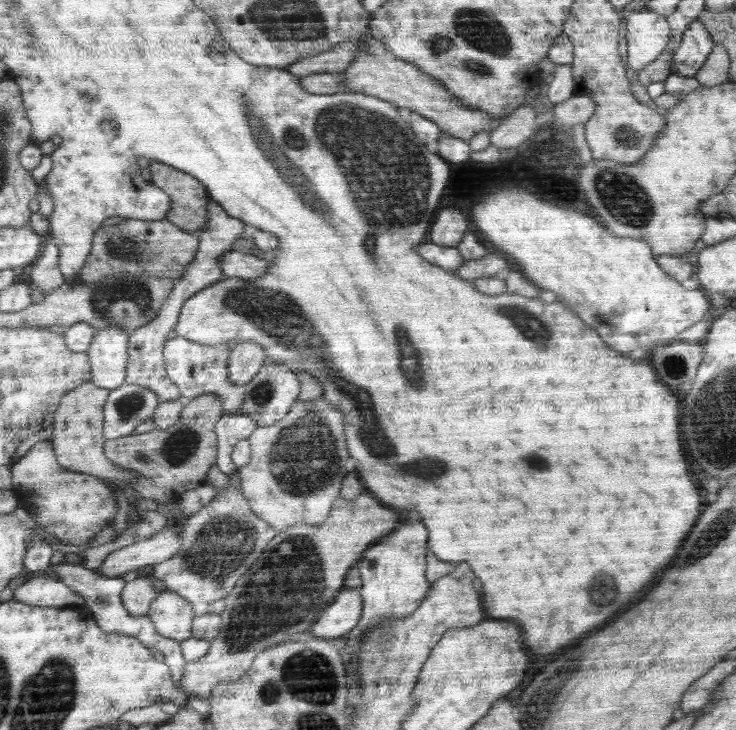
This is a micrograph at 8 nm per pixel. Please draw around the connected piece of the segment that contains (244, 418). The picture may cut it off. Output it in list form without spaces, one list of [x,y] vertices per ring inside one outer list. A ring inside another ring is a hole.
[[[224,412],[223,418],[215,427],[219,442],[217,467],[220,472],[230,476],[237,470],[238,467],[231,459],[232,449],[238,441],[248,439],[258,427],[258,423],[244,413]]]

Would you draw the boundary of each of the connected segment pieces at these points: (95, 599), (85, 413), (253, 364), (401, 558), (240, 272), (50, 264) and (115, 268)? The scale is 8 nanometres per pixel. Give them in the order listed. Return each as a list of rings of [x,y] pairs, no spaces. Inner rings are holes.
[[[62,562],[58,566],[53,566],[48,574],[51,576],[58,575],[72,590],[84,596],[85,608],[89,615],[106,631],[116,632],[116,634],[126,634],[126,636],[136,636],[138,640],[142,640],[145,645],[151,649],[160,650],[165,656],[166,662],[171,665],[172,676],[176,688],[180,688],[180,677],[184,673],[184,665],[186,660],[182,656],[181,644],[178,640],[172,640],[168,636],[162,636],[158,632],[158,626],[152,621],[150,616],[138,617],[132,615],[126,604],[124,604],[123,594],[129,582],[123,577],[106,577],[92,569],[80,564],[68,564]]]
[[[94,381],[83,384],[75,391],[69,392],[56,412],[55,445],[60,464],[73,471],[97,475],[113,481],[137,482],[141,476],[136,471],[130,471],[112,462],[106,453],[107,420],[105,406],[110,398],[111,390],[102,388]]]
[[[244,341],[232,346],[230,356],[230,379],[236,385],[245,385],[256,376],[260,367],[269,362],[264,347],[254,341]]]
[[[422,522],[401,524],[392,534],[384,536],[376,547],[370,547],[367,549],[368,552],[364,552],[364,560],[360,560],[358,564],[362,579],[362,619],[358,626],[349,632],[349,636],[346,636],[347,642],[350,642],[346,644],[346,650],[354,650],[362,630],[372,629],[382,620],[399,621],[411,616],[427,598],[429,580],[426,575],[426,558],[430,550],[426,548],[426,540],[428,530]]]
[[[230,251],[220,259],[220,268],[223,274],[231,278],[254,281],[265,276],[271,262],[258,258],[258,255],[245,254],[239,251]]]
[[[48,240],[38,262],[31,267],[32,284],[38,286],[46,294],[56,292],[67,283],[67,278],[64,277],[63,269],[60,266],[62,254],[60,244]]]
[[[169,218],[150,221],[126,219],[116,225],[102,226],[95,234],[94,247],[79,283],[93,283],[128,274],[180,279],[194,262],[201,239],[198,232],[187,232],[172,224]]]

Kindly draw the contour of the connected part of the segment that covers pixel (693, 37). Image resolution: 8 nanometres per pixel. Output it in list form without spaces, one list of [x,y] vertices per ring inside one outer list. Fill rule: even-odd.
[[[698,18],[692,20],[682,34],[680,45],[676,49],[672,64],[672,73],[685,77],[694,77],[711,53],[714,41],[708,30]]]

